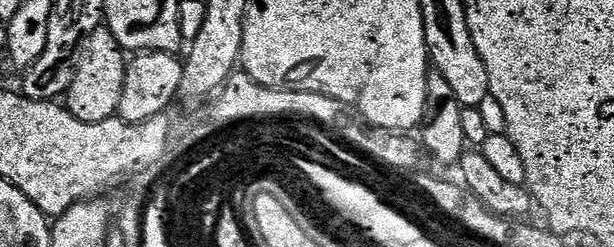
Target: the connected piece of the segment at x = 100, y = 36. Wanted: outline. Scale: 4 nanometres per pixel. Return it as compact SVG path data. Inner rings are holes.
M98 29L89 38L84 39L82 53L74 69L76 75L66 95L67 110L83 122L101 122L107 118L117 117L128 67L125 51L108 29Z

